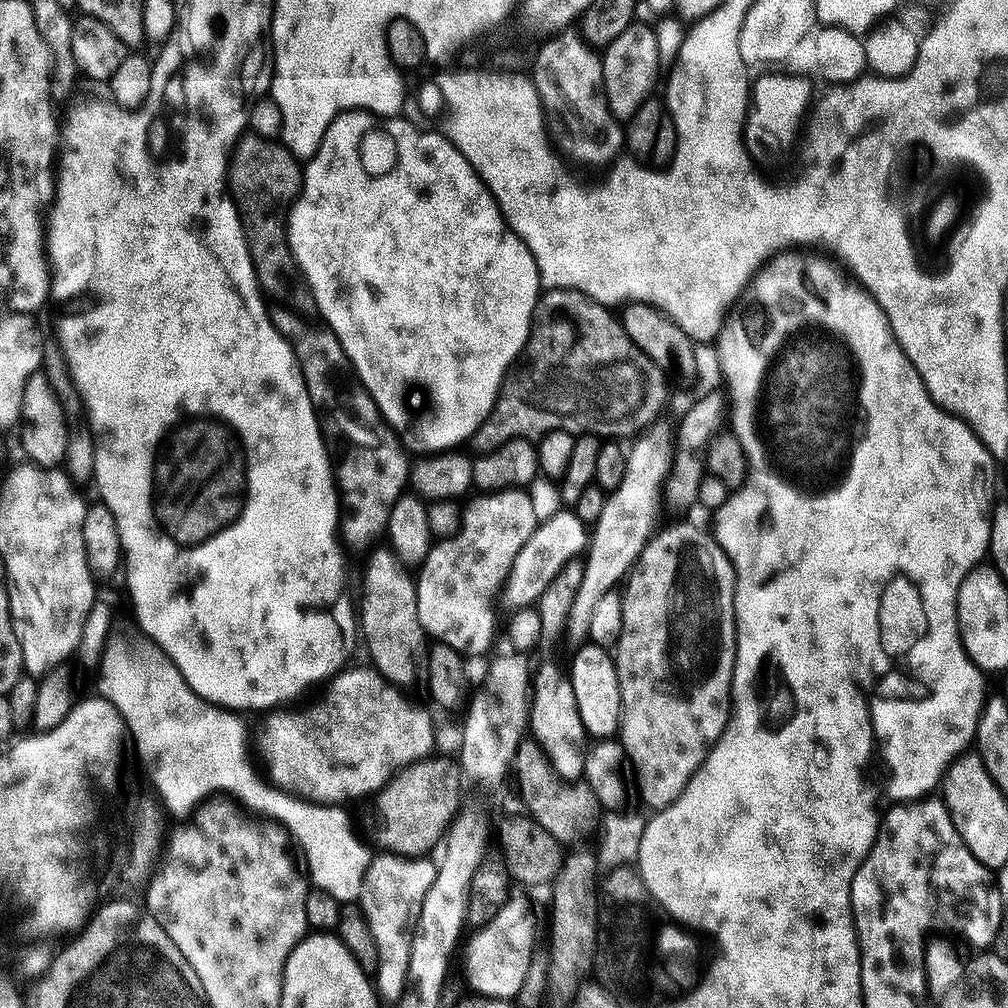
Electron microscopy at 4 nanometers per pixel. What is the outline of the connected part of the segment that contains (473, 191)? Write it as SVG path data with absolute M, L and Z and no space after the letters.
M339 112L334 118L334 122L330 122L330 126L326 130L326 134L322 138L322 142L318 146L318 150L312 155L311 160L307 161L302 168L302 187L300 194L296 198L295 204L292 205L288 219L288 241L292 247L292 253L296 259L296 265L300 268L300 272L304 275L304 281L308 283L308 289L312 291L312 297L316 303L315 311L320 312L319 319L328 327L329 330L338 338L338 342L342 346L344 353L348 355L348 360L352 363L352 369L359 376L360 381L364 383L364 389L370 394L370 398L374 398L374 402L378 406L378 410L384 415L384 421L392 425L392 431L400 437L400 443L404 445L409 453L415 454L435 454L437 452L447 452L455 449L463 442L471 441L472 436L482 426L482 422L490 414L490 410L496 401L496 395L500 392L500 386L504 382L505 376L508 375L508 369L520 359L520 353L524 351L524 343L527 342L528 336L532 332L532 316L536 313L536 302L542 295L542 285L540 275L538 274L538 266L534 262L534 254L530 254L530 250L526 246L526 242L522 242L522 238L518 238L518 234L514 234L514 230L504 221L504 216L500 213L500 208L496 204L496 199L490 194L490 190L482 182L480 175L466 162L466 158L462 158L462 154L444 137L443 131L427 132L424 128L419 128L416 124L411 124L405 118L388 118L383 121L384 136L392 143L392 148L396 151L396 157L389 162L384 156L360 156L360 143L367 138L372 132L372 127L378 124L377 117L370 112Z

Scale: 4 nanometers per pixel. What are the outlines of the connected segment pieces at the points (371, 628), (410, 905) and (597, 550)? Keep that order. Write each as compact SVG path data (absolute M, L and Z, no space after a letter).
M391 547L376 548L368 556L368 565L364 568L364 597L358 600L358 628L362 633L362 644L368 647L371 667L381 676L398 686L412 676L412 664L408 656L423 657L426 652L426 633L422 622L418 622L418 602L416 601L416 582L413 573L406 567L404 561L396 557Z
M395 854L373 855L364 876L362 911L368 919L375 941L378 942L380 965L374 973L374 987L385 1001L399 1000L408 986L408 967L412 937L420 922L420 911L426 894L436 877L437 865L428 858L413 858Z
M622 478L620 485L607 493L606 506L602 506L602 514L590 532L586 555L583 557L582 586L574 596L574 606L571 607L566 629L567 635L572 635L576 642L588 640L590 618L594 615L598 601L606 593L613 591L631 573L641 550L657 531L658 521L662 516L654 514L654 500L662 500L662 496L654 496L654 490L634 490L640 486L632 484L630 480L632 478Z

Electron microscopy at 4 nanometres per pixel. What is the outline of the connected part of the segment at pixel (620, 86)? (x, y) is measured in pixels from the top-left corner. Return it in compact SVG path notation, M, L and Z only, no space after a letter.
M633 22L630 26L626 26L626 30L622 30L622 34L618 34L618 38L614 38L614 42L610 42L607 48L603 49L600 62L606 102L614 114L614 118L621 122L627 122L636 113L638 106L642 106L642 102L649 100L655 93L652 91L655 90L656 83L659 80L661 83L662 80L662 72L660 76L660 40L650 25L640 23Z

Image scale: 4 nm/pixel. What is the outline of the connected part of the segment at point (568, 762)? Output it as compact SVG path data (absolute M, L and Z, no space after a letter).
M552 660L542 661L537 668L535 665L530 696L530 730L534 732L536 742L547 753L558 775L565 780L579 781L584 774L584 759L590 744L578 712L578 702L574 698L571 675L565 669L563 672Z

